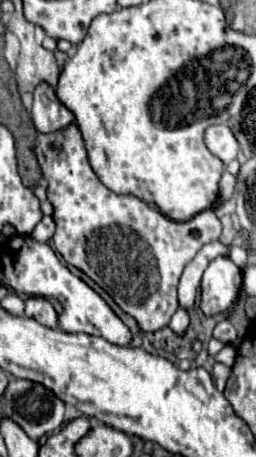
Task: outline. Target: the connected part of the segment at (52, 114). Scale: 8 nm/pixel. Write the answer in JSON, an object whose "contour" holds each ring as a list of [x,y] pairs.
{"contour":[[[38,83],[30,113],[40,133],[52,133],[56,129],[64,129],[64,125],[70,125],[74,121],[72,111],[60,103],[54,87],[50,87],[48,83]]]}

